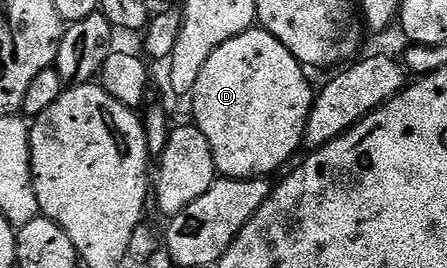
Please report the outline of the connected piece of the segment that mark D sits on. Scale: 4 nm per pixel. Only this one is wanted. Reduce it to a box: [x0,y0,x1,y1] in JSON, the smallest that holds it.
[190,27,314,181]

